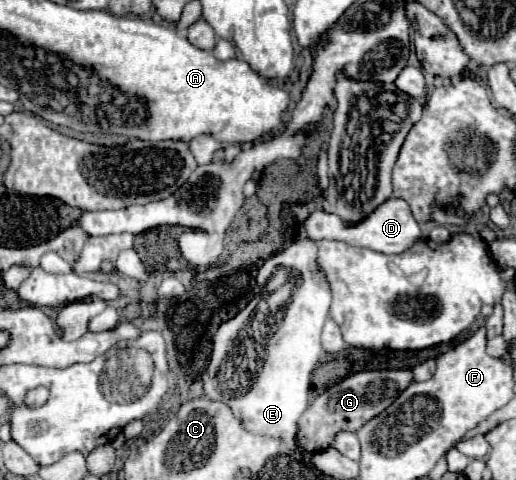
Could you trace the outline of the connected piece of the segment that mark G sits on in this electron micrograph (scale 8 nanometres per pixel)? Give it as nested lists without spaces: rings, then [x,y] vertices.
[[[385,369],[385,371],[361,371],[345,377],[333,387],[325,389],[303,413],[299,421],[299,445],[307,453],[321,451],[333,443],[335,433],[339,431],[357,431],[369,419],[385,411],[401,391],[409,387],[413,373],[409,369]]]

